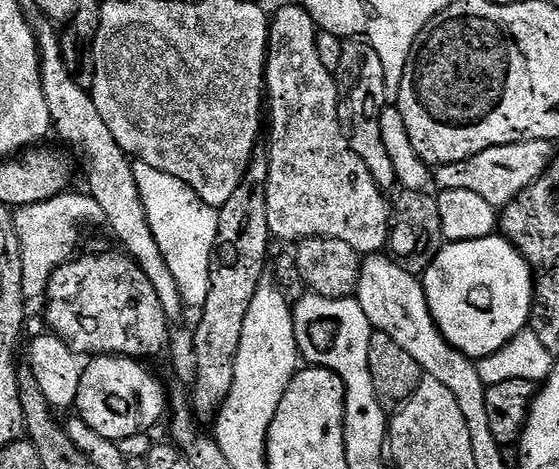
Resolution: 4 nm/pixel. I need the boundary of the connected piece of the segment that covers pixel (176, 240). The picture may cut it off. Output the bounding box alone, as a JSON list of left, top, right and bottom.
[132,160,220,311]

